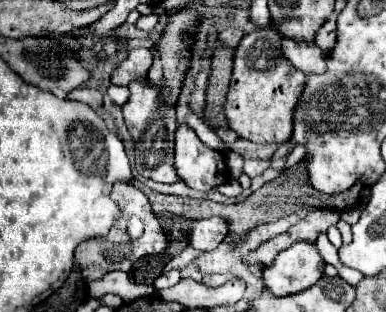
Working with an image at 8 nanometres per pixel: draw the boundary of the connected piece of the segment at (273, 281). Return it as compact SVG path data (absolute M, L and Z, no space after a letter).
M294 242L288 250L282 250L282 254L276 256L270 268L264 268L264 286L270 288L276 296L288 296L288 294L310 288L312 284L320 280L322 274L324 274L324 260L316 244L314 242Z

